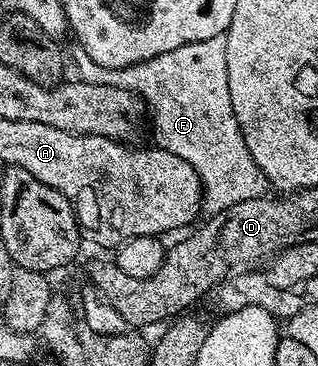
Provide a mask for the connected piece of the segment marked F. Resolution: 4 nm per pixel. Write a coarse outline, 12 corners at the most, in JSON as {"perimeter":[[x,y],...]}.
{"perimeter":[[226,36],[78,76],[155,112],[201,209],[264,196],[229,99]]}

